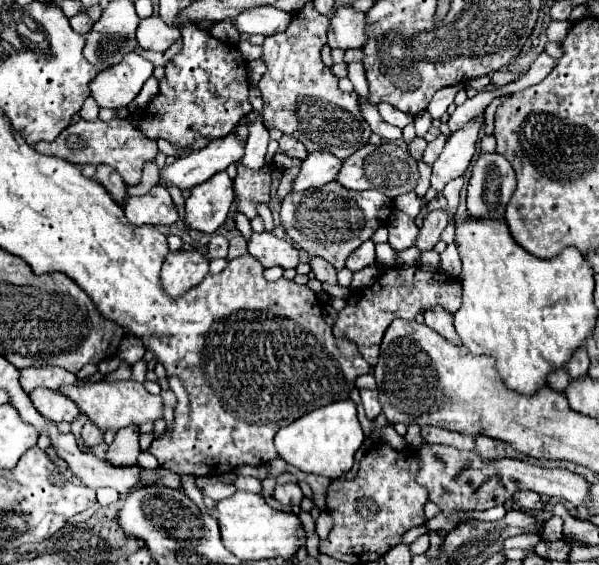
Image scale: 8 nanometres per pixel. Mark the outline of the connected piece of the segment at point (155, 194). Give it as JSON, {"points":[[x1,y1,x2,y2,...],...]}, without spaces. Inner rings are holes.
{"points":[[161,184,153,186,145,196,129,198,123,210,133,226,169,226,179,218,167,188]]}

